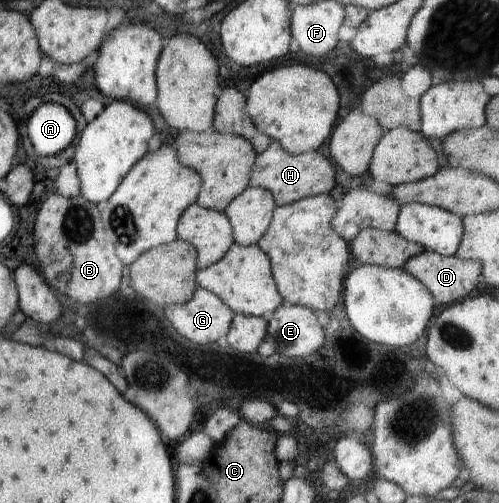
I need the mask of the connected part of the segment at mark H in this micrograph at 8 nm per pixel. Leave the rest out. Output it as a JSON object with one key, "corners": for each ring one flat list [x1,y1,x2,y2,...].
{"corners":[[271,140,266,151,257,154,249,185,267,189,274,196,275,204,283,206,302,198,328,194,335,185,335,168,320,151,292,155,278,141]]}

